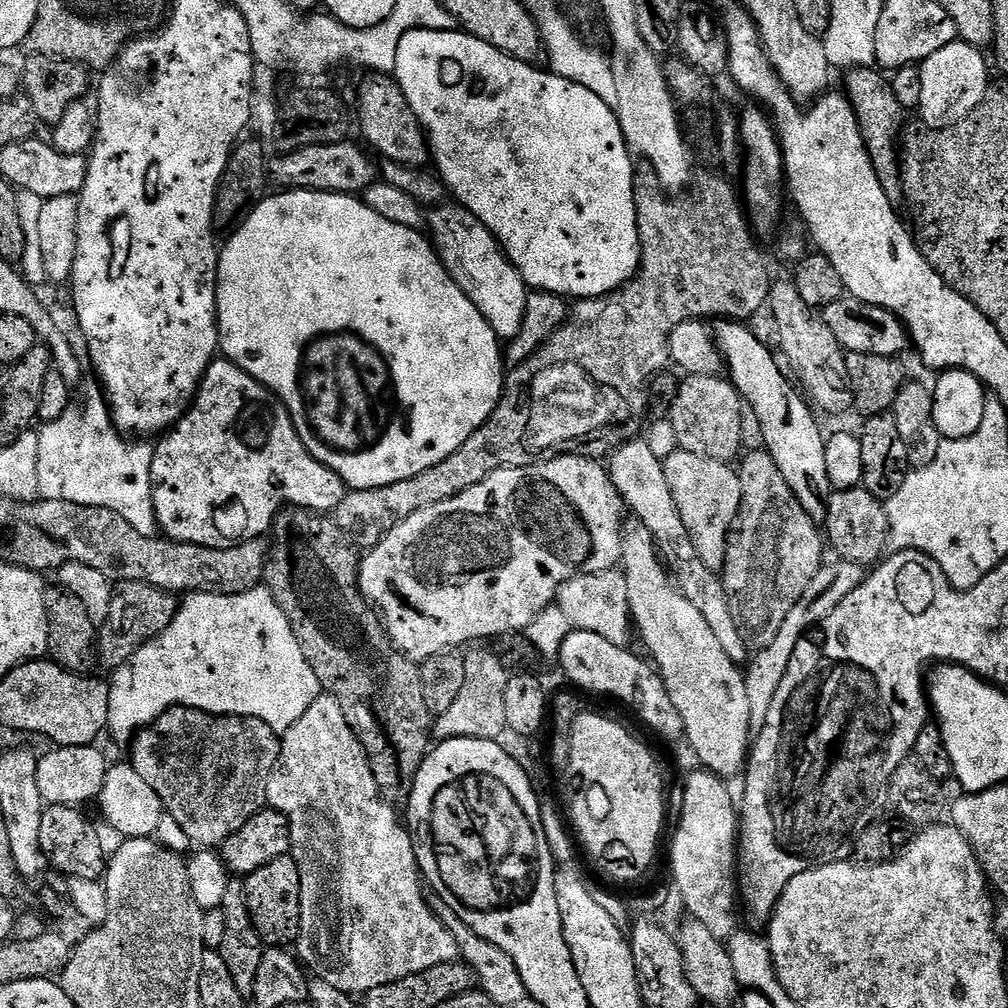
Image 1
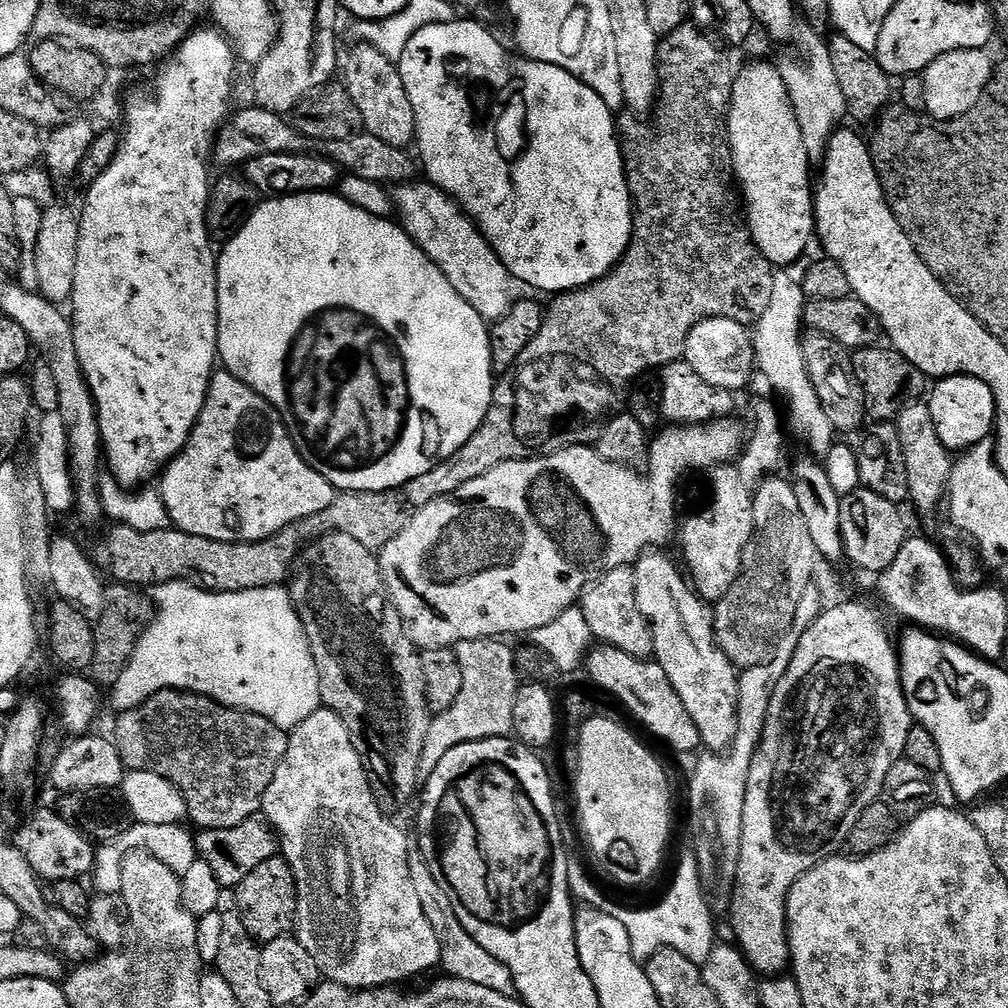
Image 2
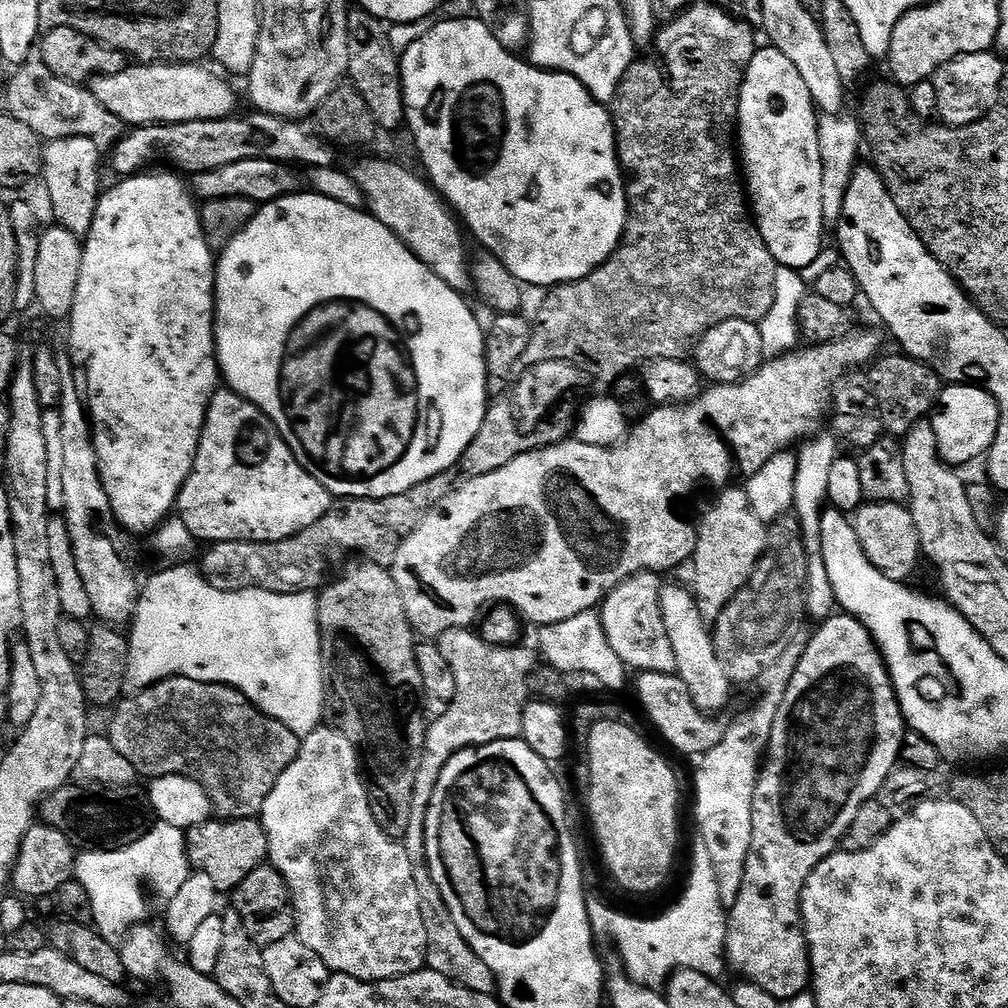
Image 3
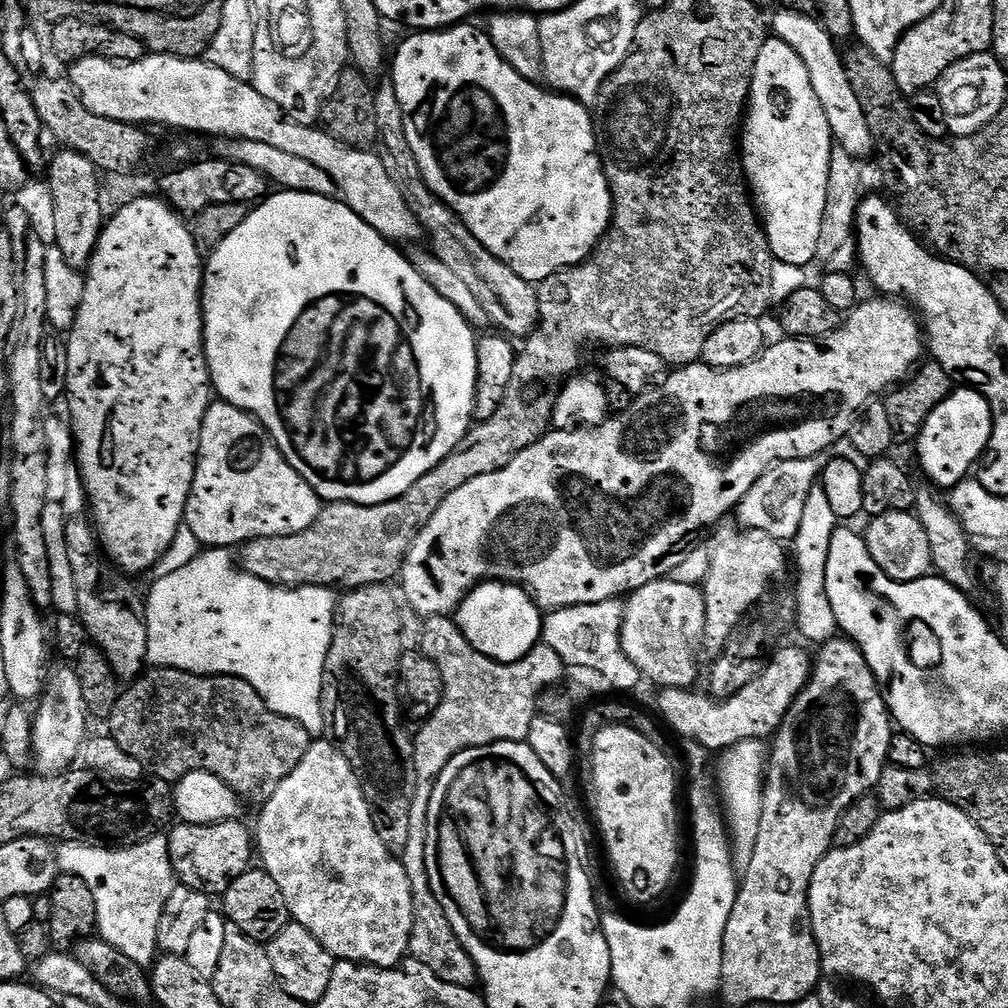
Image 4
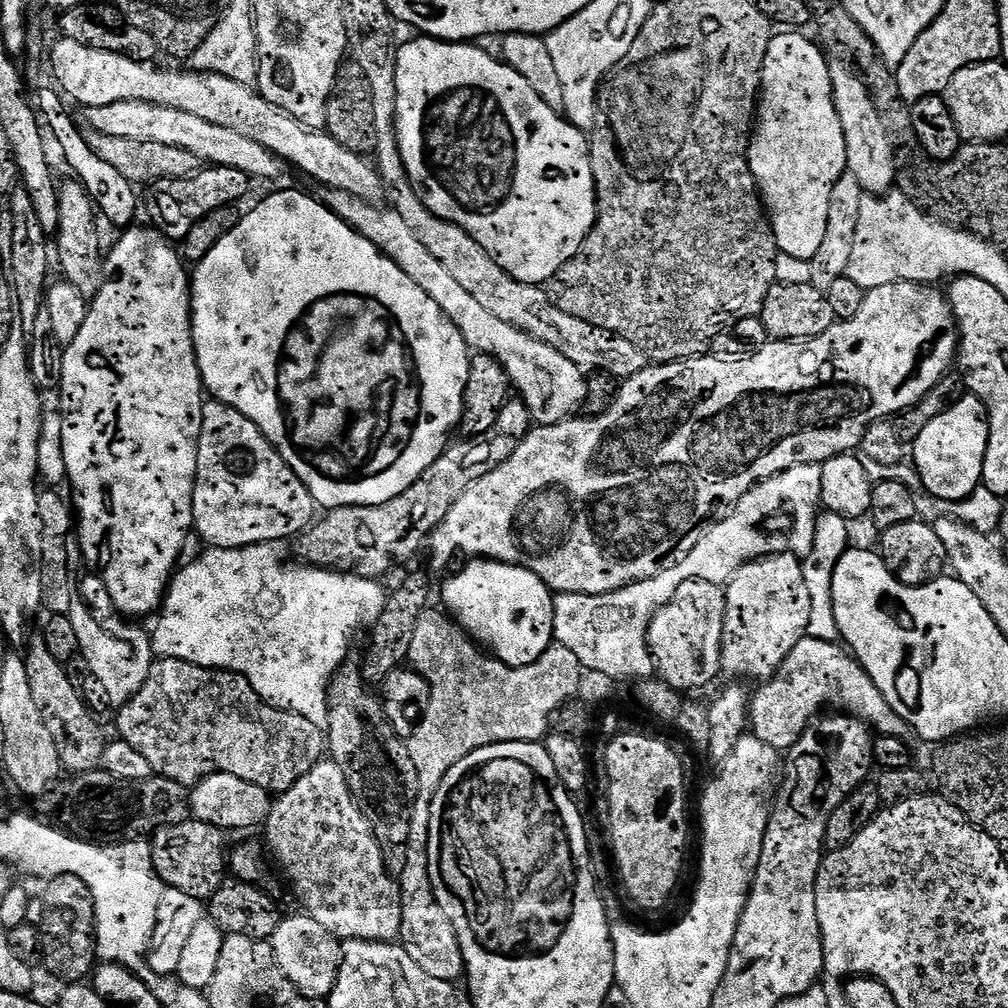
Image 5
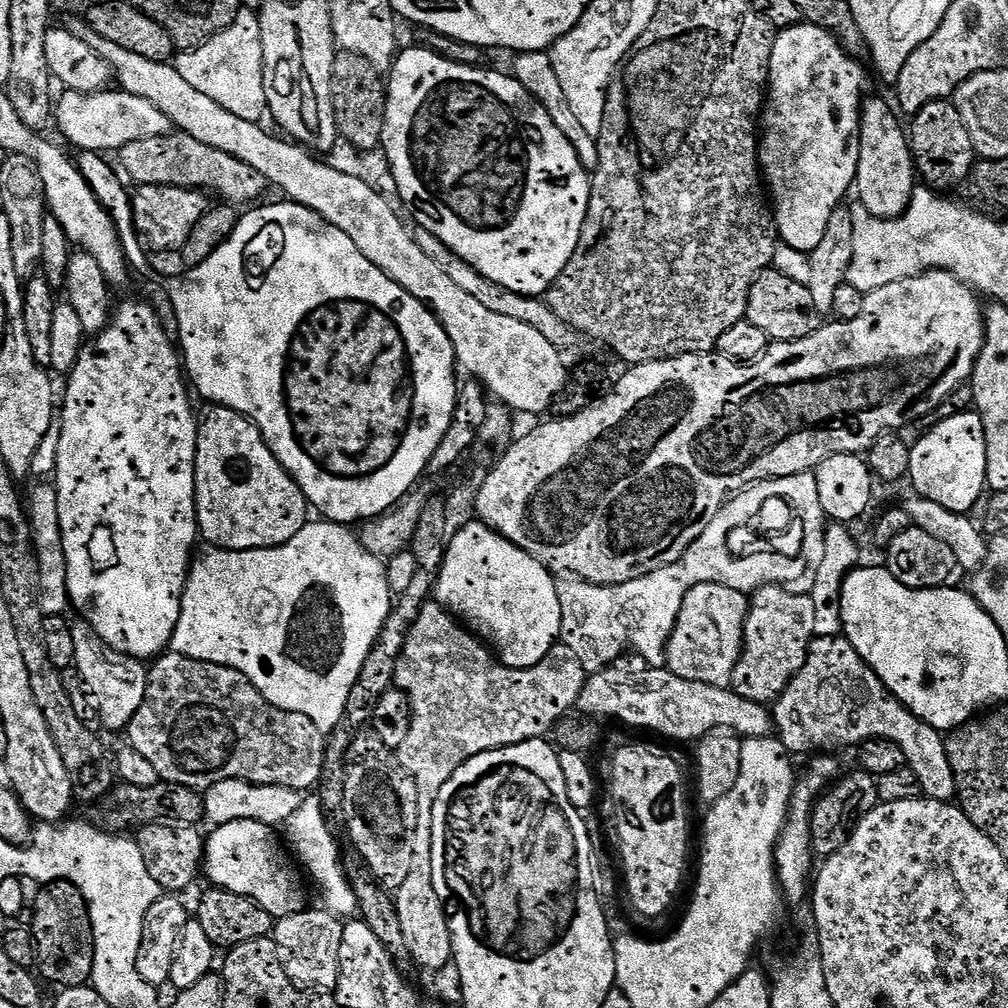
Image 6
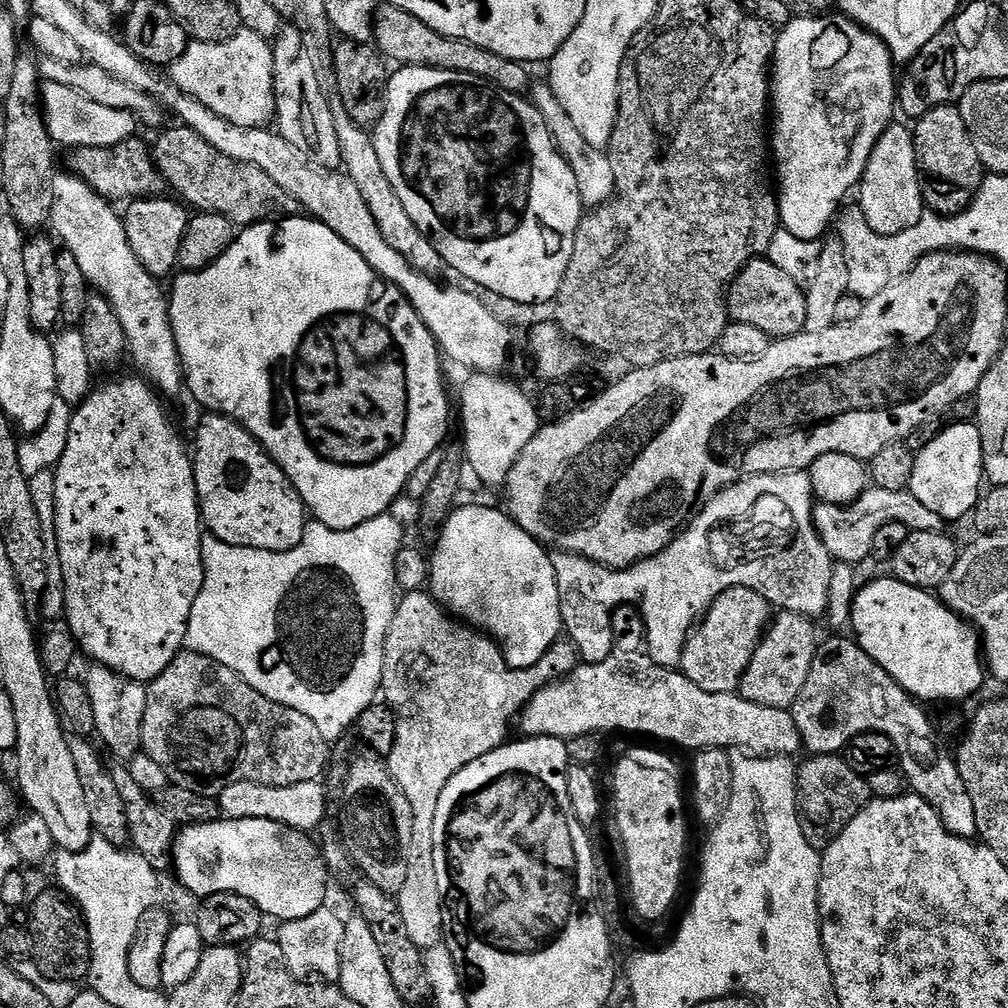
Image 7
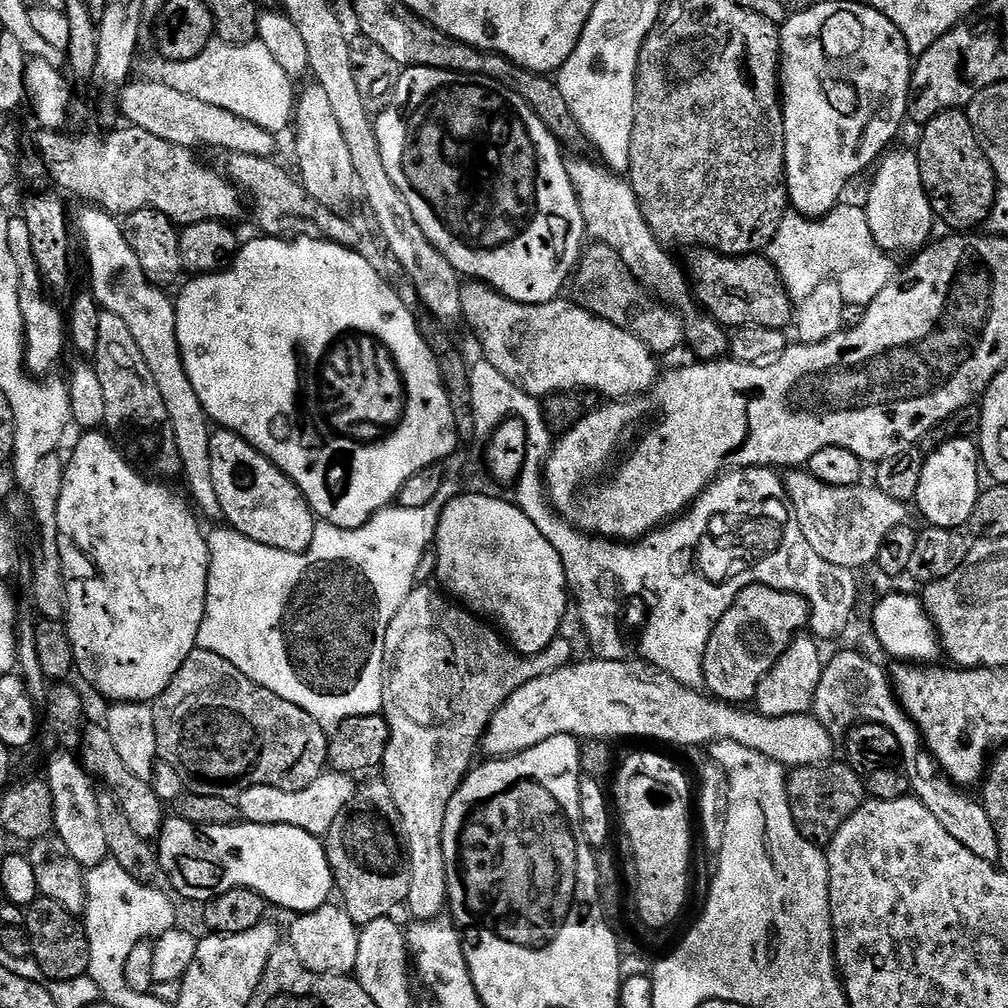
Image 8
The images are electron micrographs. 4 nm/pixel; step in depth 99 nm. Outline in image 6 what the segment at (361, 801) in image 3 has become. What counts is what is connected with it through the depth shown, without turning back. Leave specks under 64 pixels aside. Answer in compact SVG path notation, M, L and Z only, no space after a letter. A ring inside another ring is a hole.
M301 799L299 810L288 819L286 825L288 840L286 836L286 844L294 853L299 867L307 875L308 872L312 875L312 880L316 883L321 898L324 899L323 907L337 918L352 918L358 912L356 895L352 889L349 873L346 868L344 872L344 864L340 861L340 844L336 841L336 836L332 833L332 828L328 825L328 820L324 815L326 815L326 809L319 799Z

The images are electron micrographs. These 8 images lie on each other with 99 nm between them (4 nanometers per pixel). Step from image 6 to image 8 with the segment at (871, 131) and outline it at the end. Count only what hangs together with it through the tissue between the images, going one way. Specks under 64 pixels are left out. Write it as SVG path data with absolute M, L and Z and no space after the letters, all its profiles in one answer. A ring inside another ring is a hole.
M889 151L875 165L876 177L872 180L872 189L868 192L868 225L870 234L874 234L874 242L883 252L909 252L915 254L933 239L932 224L934 217L928 195L920 173L920 157L915 151Z

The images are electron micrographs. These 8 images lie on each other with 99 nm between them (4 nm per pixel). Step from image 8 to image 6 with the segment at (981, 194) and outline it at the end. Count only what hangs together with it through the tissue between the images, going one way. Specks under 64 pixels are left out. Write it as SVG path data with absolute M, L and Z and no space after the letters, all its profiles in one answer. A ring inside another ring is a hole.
M951 99L935 100L911 117L910 143L912 146L912 163L915 164L919 179L937 193L947 193L947 188L956 188L971 177L972 169L978 163L966 122L958 114Z

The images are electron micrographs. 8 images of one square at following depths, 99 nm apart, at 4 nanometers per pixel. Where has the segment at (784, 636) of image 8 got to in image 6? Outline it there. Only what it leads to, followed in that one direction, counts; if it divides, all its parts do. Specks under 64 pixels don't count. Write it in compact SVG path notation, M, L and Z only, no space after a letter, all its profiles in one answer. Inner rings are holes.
M699 584L686 594L678 622L668 639L667 669L690 682L727 688L744 648L744 627L750 600L739 588L725 584Z

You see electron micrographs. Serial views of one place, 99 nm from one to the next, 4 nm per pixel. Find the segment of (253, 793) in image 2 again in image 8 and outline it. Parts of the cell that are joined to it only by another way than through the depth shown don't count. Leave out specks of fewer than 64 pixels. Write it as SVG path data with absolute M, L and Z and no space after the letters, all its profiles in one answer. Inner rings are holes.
M199 646L192 651L190 658L186 658L186 662L182 662L182 670L178 670L178 674L174 674L170 686L166 686L166 690L162 690L160 697L154 701L152 713L154 714L154 730L158 734L159 759L165 760L170 766L174 766L174 771L178 773L178 778L182 778L185 789L194 794L214 794L230 800L239 797L241 792L254 786L274 786L278 790L297 792L310 786L310 782L318 779L328 768L330 736L319 722L310 718L310 714L306 714L306 710L294 706L294 702L286 702L282 698L278 698L278 694L274 694L274 690L266 690L266 686L258 686L258 682L246 678L246 674L242 674L242 670L238 670L238 666L226 662L226 658Z

